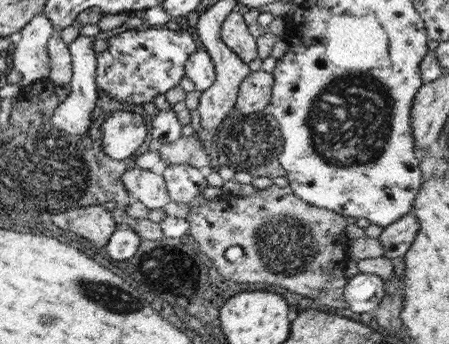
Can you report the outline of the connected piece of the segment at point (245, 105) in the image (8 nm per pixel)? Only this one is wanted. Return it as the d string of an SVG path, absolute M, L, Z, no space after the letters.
M265 71L249 73L238 85L233 112L239 114L263 111L269 103L273 77Z

